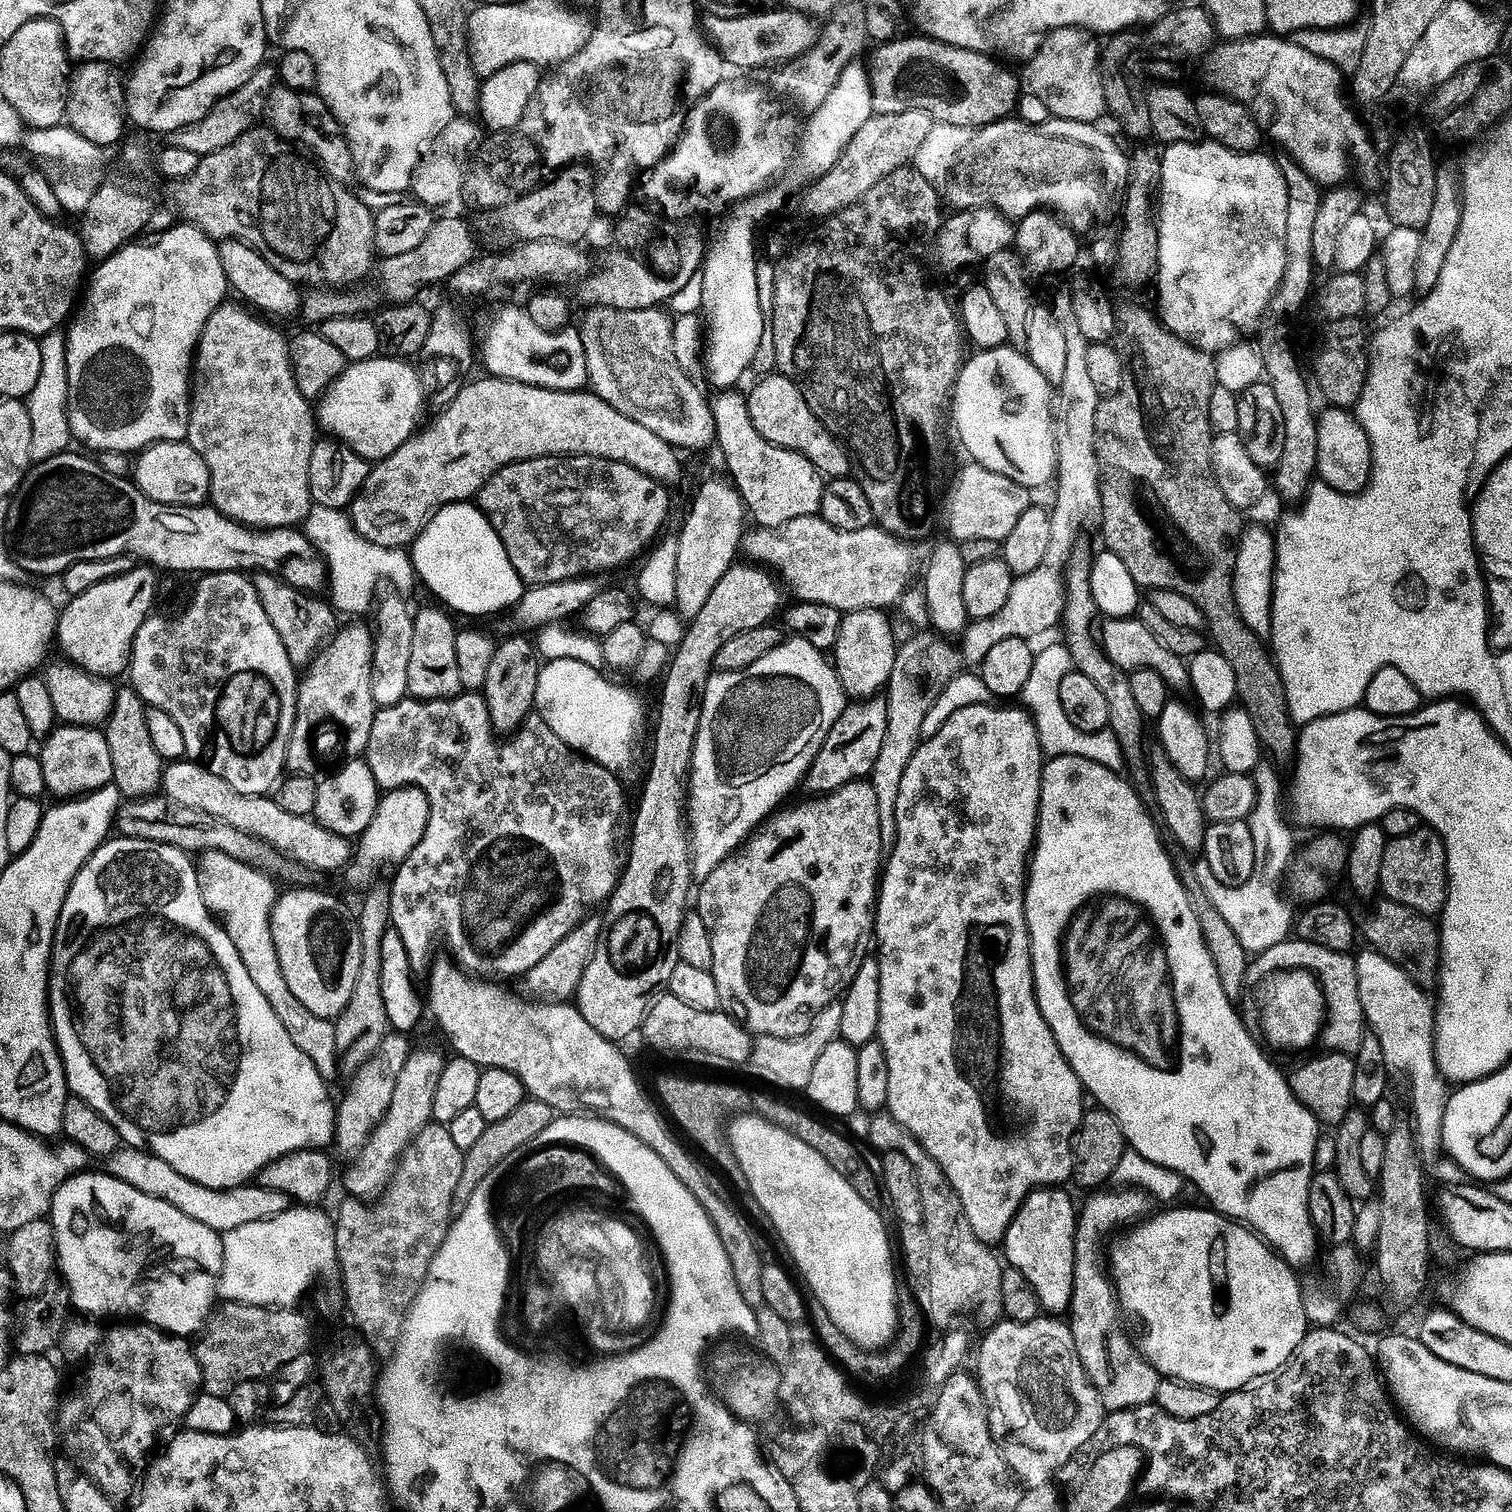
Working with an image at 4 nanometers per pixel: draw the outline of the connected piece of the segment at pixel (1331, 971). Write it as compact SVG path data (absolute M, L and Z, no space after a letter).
M1289 938L1282 941L1278 946L1274 946L1270 950L1259 953L1249 963L1248 966L1248 984L1260 984L1271 981L1273 978L1286 972L1309 972L1319 981L1320 989L1324 992L1324 1007L1326 1009L1326 1029L1322 1036L1326 1041L1327 1047L1333 1052L1341 1052L1347 1056L1355 1058L1359 1050L1362 1049L1362 1042L1366 1035L1366 1023L1363 1014L1361 999L1358 994L1358 978L1356 977L1356 961L1349 953L1335 952L1334 950L1326 950L1326 946L1314 946L1310 942L1299 938Z

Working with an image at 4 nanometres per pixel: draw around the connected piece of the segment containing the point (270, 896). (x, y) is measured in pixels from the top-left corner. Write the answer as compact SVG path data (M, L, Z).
M221 852L203 853L196 864L196 873L200 893L209 912L227 930L227 936L234 942L250 978L270 1002L286 1034L294 1042L294 1046L298 1046L298 1050L302 1050L306 1058L314 1062L324 1081L332 1082L338 1076L333 1021L310 1014L310 1010L306 1010L306 1006L302 1006L302 1002L298 1002L298 998L290 994L290 986L286 986L286 978L282 978L271 925L272 906L278 899L277 881L268 873L252 868L246 862L238 862L238 858L230 858L230 854Z

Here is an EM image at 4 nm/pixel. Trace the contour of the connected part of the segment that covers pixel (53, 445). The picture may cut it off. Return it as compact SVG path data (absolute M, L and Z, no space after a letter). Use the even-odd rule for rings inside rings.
M61 331L51 332L41 339L42 373L31 394L26 398L31 420L31 456L35 463L45 461L67 451L73 434L68 420L68 353L67 335Z

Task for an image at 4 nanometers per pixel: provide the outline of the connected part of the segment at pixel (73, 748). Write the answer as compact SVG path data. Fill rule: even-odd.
M60 724L42 740L39 748L40 778L43 787L47 791L49 788L61 801L87 796L88 793L97 792L113 783L113 759L110 758L110 747L105 733L100 728Z

